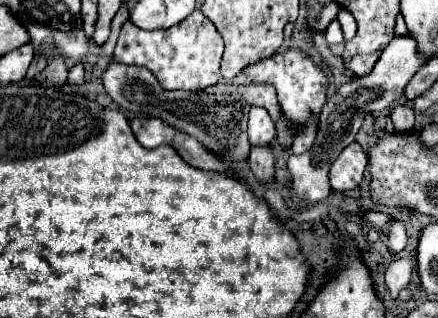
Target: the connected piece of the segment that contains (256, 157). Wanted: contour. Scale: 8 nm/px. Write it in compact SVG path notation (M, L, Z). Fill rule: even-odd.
M250 147L250 169L260 181L274 179L274 155L272 147Z

